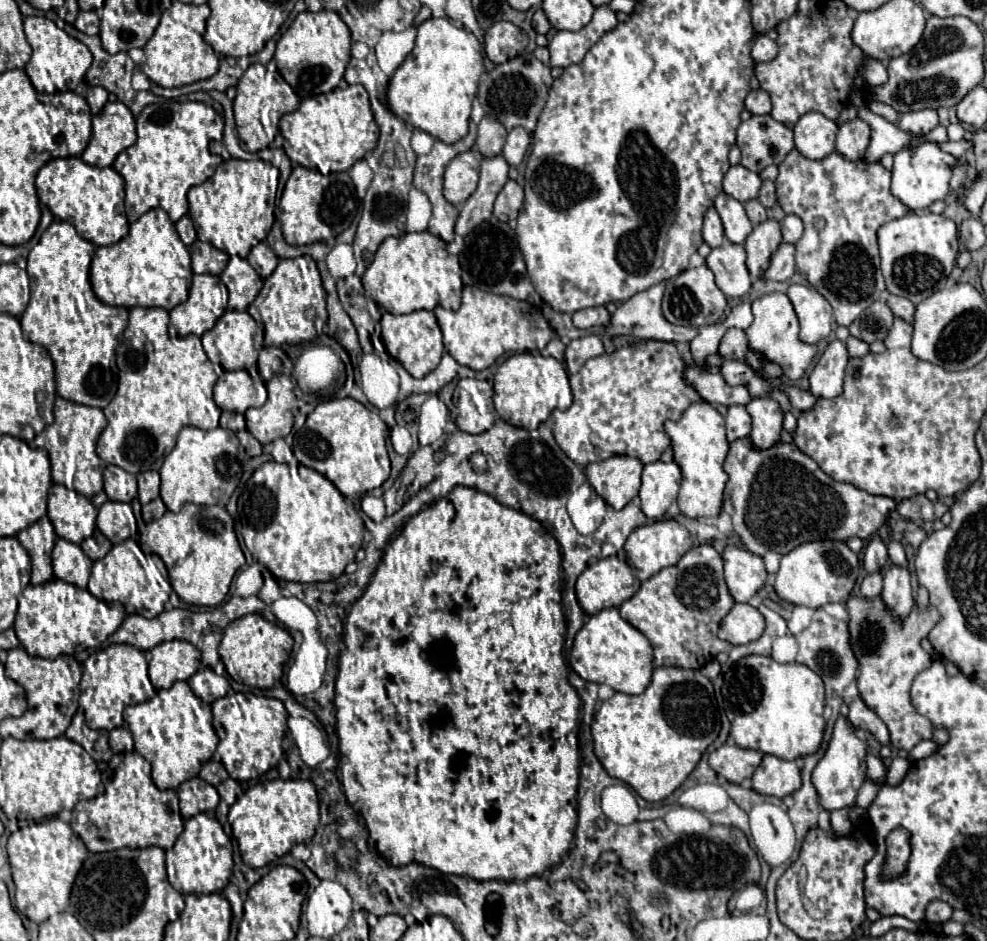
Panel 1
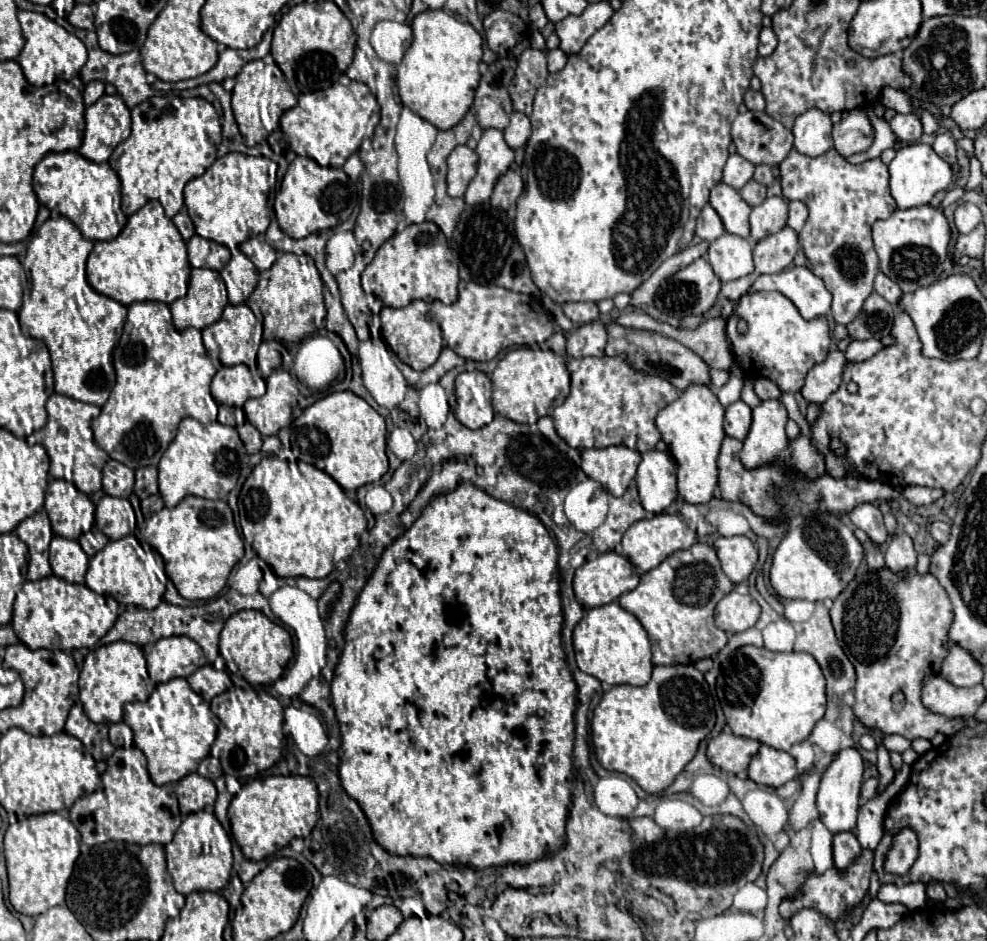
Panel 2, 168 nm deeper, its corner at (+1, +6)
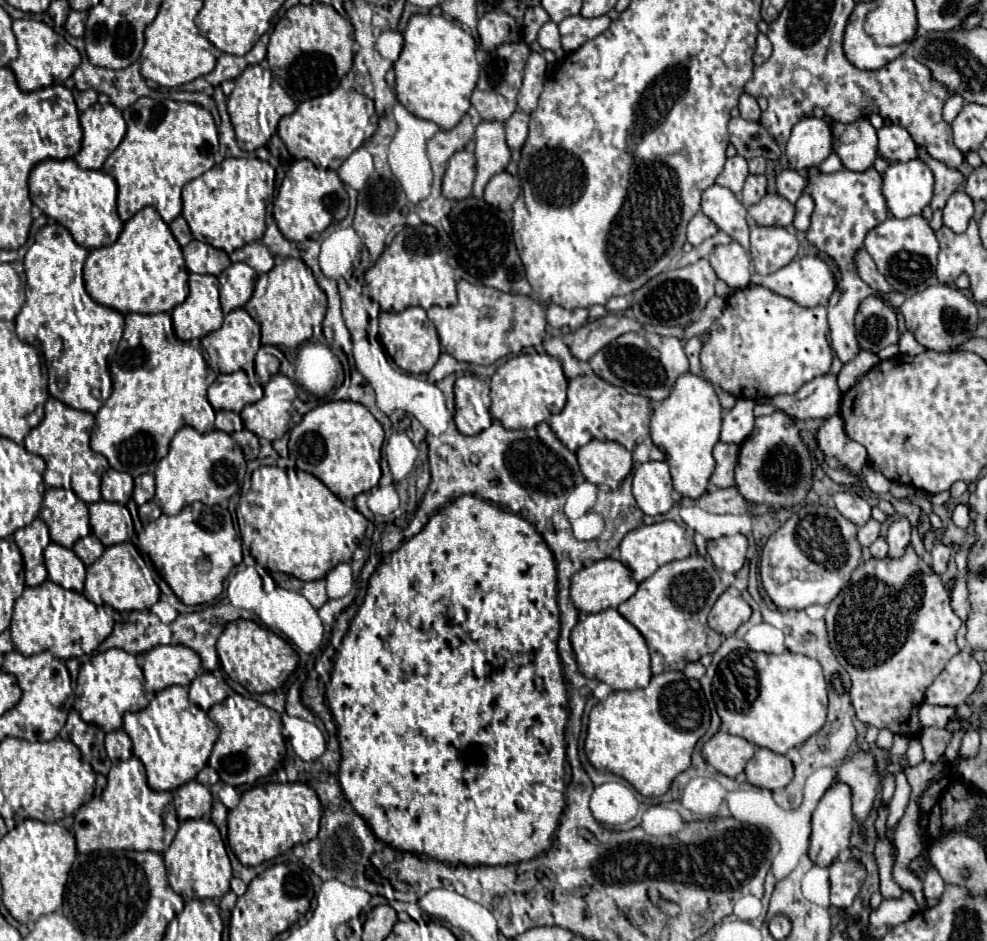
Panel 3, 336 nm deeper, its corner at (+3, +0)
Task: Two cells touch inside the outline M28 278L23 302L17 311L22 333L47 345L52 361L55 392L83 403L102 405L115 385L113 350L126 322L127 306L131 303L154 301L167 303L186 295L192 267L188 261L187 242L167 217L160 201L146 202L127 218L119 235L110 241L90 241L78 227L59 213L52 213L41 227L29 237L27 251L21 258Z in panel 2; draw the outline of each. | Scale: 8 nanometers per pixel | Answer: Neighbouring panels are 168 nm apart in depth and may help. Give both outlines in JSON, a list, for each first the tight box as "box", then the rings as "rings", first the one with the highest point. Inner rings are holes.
[{"box":[86,200,192,306],"rings":[[[153,200],[127,218],[124,229],[114,239],[94,242],[86,261],[86,279],[95,291],[122,305],[154,301],[170,306],[186,295],[192,269],[187,242],[165,215],[160,201]]]},{"box":[17,213,127,408],"rings":[[[52,213],[52,216],[29,237],[27,251],[21,258],[29,283],[23,291],[23,302],[17,314],[22,333],[47,345],[52,361],[55,392],[102,408],[115,385],[116,374],[112,355],[123,332],[127,306],[98,293],[88,284],[86,261],[93,247],[94,242],[83,237],[68,217]]]}]

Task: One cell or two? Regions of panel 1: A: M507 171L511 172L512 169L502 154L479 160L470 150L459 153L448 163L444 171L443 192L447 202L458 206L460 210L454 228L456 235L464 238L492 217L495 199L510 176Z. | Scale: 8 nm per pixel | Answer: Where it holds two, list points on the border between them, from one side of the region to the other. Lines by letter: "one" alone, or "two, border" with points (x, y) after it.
A: two, border (480, 160), (476, 186), (459, 207)

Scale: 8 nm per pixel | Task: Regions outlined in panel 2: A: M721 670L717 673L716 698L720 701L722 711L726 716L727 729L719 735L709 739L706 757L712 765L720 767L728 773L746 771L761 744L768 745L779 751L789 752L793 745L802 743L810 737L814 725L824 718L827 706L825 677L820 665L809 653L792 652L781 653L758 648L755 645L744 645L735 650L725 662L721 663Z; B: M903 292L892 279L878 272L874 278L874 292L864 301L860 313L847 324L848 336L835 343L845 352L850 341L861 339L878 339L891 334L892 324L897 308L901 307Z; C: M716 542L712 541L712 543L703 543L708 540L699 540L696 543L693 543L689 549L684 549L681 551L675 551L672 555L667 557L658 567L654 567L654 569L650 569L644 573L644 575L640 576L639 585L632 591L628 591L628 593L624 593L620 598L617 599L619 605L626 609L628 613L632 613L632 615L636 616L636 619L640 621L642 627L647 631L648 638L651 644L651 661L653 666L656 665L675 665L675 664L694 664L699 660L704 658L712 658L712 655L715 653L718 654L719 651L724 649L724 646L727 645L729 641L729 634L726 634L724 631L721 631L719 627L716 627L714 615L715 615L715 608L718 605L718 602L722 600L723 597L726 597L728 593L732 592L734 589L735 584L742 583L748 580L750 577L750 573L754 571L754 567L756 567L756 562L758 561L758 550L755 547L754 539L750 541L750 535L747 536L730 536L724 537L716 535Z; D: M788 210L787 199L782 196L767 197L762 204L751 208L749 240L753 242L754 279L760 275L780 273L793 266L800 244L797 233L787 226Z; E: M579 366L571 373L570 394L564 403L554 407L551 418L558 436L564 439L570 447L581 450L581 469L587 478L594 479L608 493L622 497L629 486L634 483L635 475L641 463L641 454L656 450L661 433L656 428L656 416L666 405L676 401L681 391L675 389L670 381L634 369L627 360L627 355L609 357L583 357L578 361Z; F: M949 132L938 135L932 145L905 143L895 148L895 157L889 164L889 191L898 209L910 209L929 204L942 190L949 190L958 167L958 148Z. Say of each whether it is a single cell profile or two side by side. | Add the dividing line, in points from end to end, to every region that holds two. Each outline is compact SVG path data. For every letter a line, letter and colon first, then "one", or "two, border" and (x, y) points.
A: two, border (727, 730), (738, 736), (753, 738), (761, 743)
B: two, border (874, 292), (878, 292), (897, 307)
C: two, border (712, 543), (721, 570), (734, 584)
D: two, border (786, 226), (764, 236), (753, 244)
E: two, border (581, 450), (583, 448), (625, 445), (635, 449), (640, 454)
F: two, border (932, 145), (931, 147), (940, 157), (955, 167)

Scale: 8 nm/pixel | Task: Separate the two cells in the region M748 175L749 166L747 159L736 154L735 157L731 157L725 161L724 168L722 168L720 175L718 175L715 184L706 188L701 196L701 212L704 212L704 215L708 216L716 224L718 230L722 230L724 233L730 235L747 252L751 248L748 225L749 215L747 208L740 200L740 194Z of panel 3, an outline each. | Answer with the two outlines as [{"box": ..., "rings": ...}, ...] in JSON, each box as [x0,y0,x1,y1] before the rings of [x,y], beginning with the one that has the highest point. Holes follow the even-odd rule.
[{"box":[715,154,749,197],"rings":[[[736,154],[735,157],[731,157],[725,161],[724,168],[722,168],[720,175],[718,175],[715,184],[727,187],[729,191],[732,191],[732,194],[740,197],[748,175],[749,166],[747,159]]]},{"box":[701,185,749,252],"rings":[[[711,185],[702,192],[701,212],[716,224],[718,230],[730,235],[749,252],[749,215],[740,197],[732,194],[727,187]]]}]

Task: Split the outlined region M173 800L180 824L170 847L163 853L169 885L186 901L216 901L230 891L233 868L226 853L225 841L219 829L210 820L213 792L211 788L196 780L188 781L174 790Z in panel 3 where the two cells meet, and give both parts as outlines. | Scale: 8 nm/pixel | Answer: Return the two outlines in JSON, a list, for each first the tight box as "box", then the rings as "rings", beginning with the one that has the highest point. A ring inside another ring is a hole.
[{"box":[173,780,213,823],"rings":[[[196,780],[188,781],[174,790],[173,800],[180,823],[190,819],[211,818],[213,792]]]},{"box":[163,819,232,900],"rings":[[[190,819],[179,824],[170,847],[163,853],[169,885],[184,900],[213,900],[230,891],[232,865],[228,859],[225,841],[210,819]]]}]

